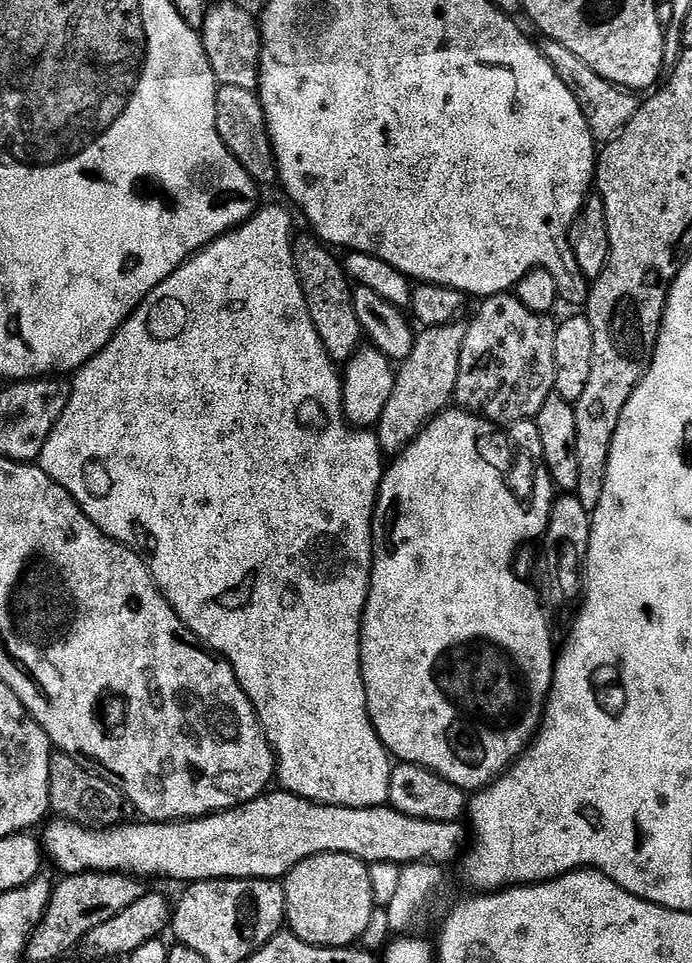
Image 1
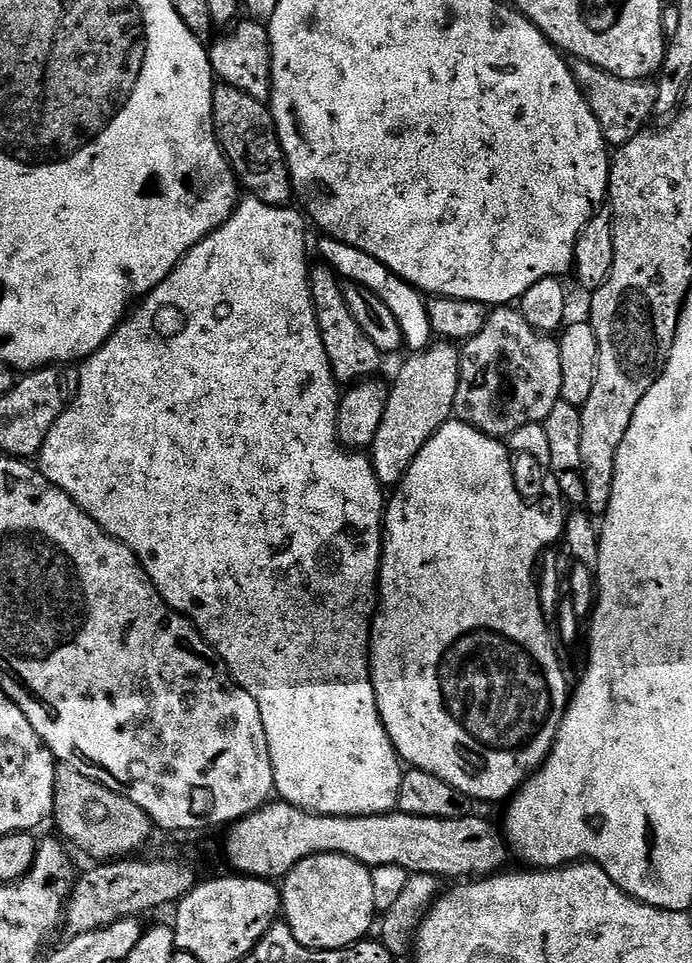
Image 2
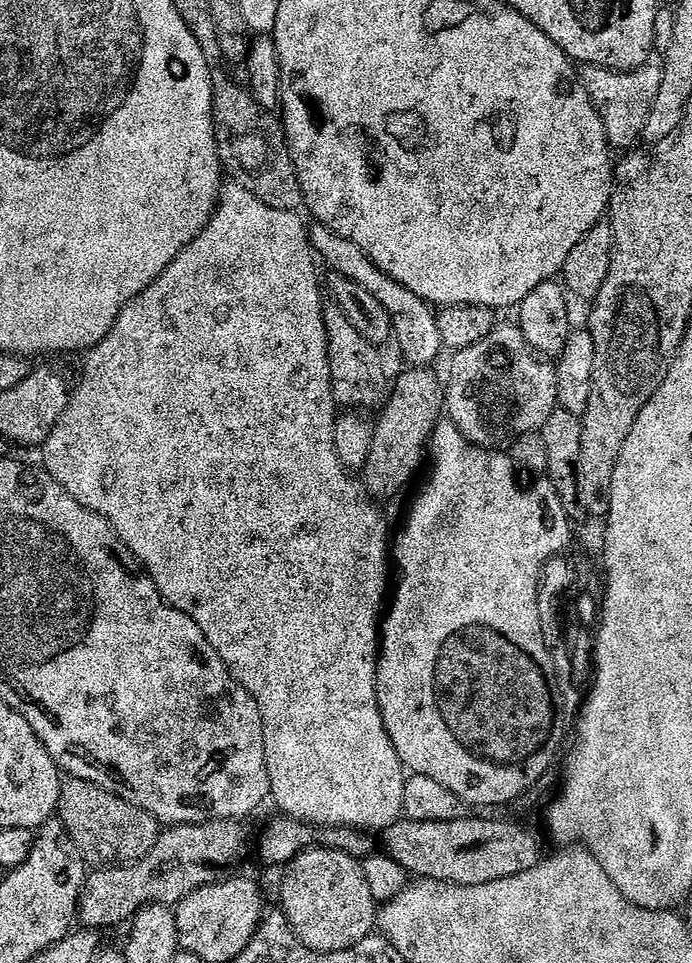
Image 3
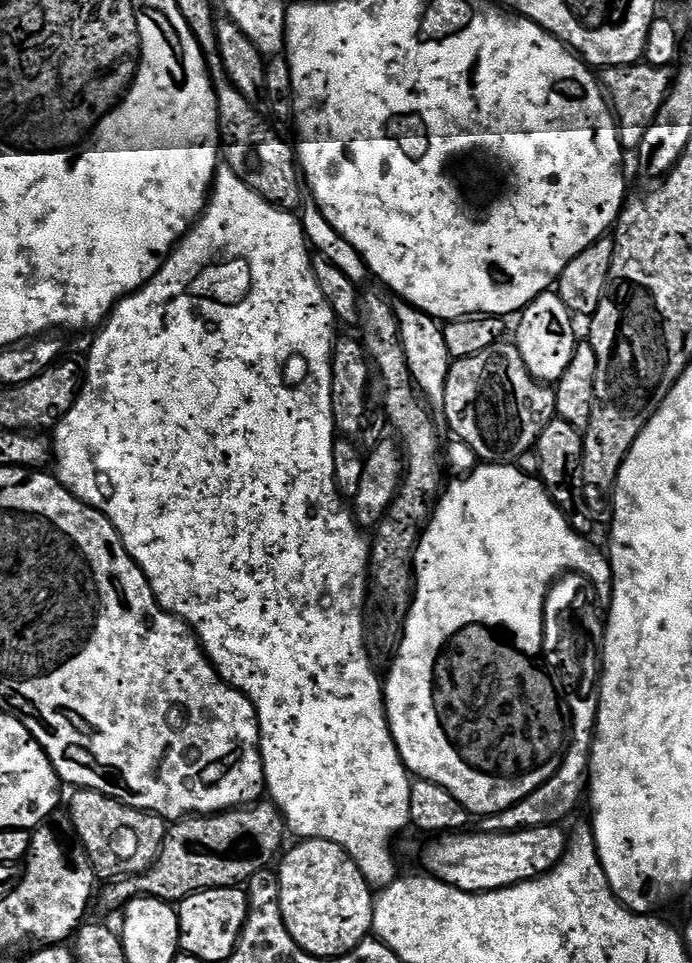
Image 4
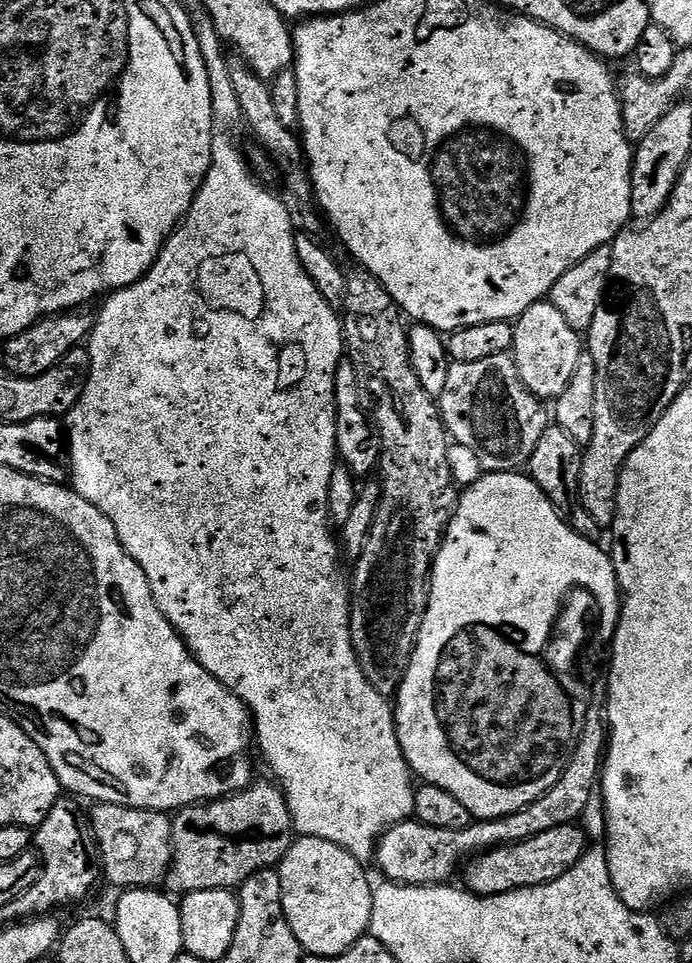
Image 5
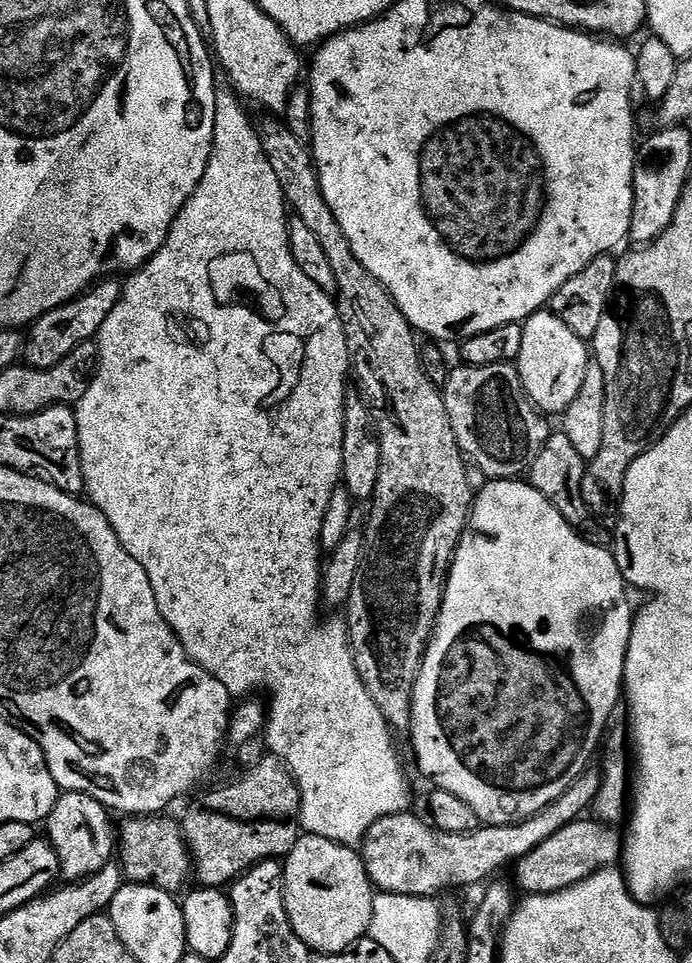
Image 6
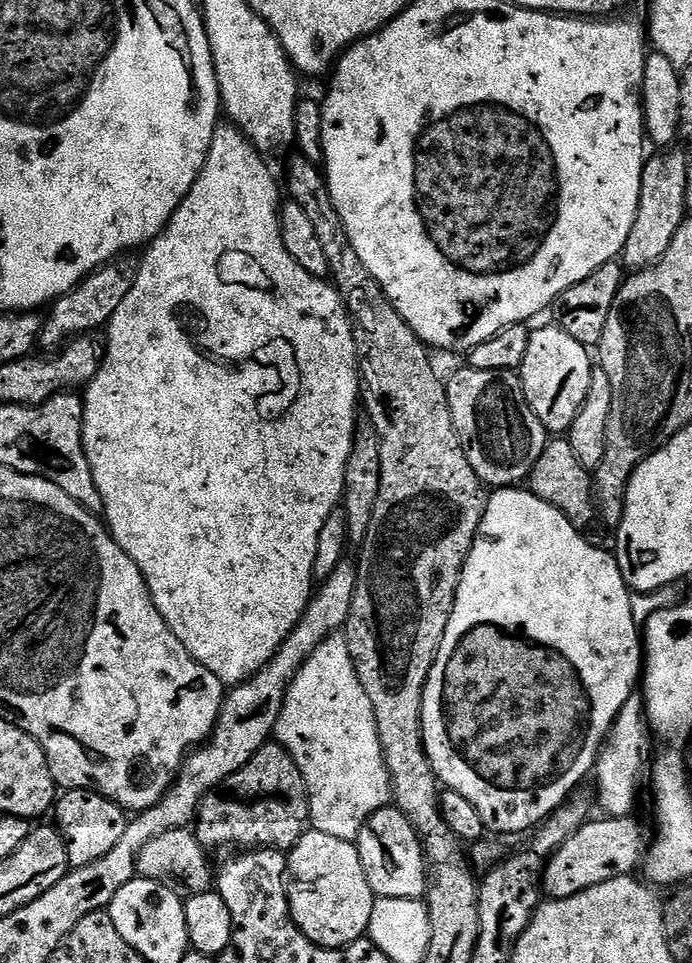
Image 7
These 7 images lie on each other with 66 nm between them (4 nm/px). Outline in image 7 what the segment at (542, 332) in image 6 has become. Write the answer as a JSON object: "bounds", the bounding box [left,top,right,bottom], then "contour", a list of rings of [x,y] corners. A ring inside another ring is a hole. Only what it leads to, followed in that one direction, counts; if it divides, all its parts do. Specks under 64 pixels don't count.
{"bounds":[518,322,594,426],"contour":[[[549,322],[545,328],[531,329],[526,346],[526,362],[518,369],[522,382],[522,390],[526,394],[526,402],[530,410],[546,426],[561,424],[567,426],[578,418],[578,410],[582,410],[582,402],[586,402],[586,394],[590,394],[590,378],[594,360],[588,357],[589,349],[582,342],[574,342],[566,330]]]}

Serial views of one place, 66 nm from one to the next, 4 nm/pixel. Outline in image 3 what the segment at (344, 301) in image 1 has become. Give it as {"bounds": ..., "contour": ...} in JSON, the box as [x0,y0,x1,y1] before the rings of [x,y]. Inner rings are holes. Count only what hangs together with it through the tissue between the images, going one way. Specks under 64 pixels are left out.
{"bounds":[324,302,390,410],"contour":[[[331,302],[324,306],[324,329],[326,330],[326,346],[330,362],[330,382],[332,383],[332,399],[340,410],[364,410],[360,408],[383,409],[390,395],[390,376],[384,365],[384,356],[377,345],[371,344],[358,329],[350,323],[350,318],[342,314],[338,305]]]}

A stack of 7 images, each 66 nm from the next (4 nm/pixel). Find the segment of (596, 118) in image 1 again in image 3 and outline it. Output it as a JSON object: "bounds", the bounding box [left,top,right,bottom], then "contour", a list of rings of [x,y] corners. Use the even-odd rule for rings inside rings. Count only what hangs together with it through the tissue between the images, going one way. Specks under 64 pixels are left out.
{"bounds":[578,62,662,150],"contour":[[[649,62],[642,65],[641,68],[635,68],[633,72],[615,72],[613,68],[599,68],[598,66],[594,66],[593,64],[585,64],[583,67],[579,69],[578,75],[580,77],[580,82],[583,84],[584,89],[586,90],[586,94],[590,98],[590,102],[596,108],[597,114],[602,118],[602,126],[604,127],[604,133],[606,134],[606,138],[608,139],[609,145],[613,149],[616,148],[628,148],[624,150],[632,150],[632,148],[637,143],[638,145],[641,143],[644,131],[646,130],[646,118],[650,118],[650,106],[654,106],[654,98],[658,98],[658,90],[662,86],[662,67],[659,63]]]}

